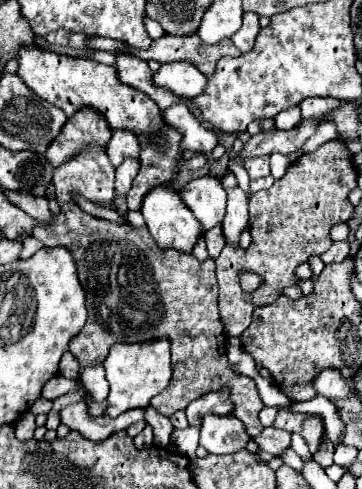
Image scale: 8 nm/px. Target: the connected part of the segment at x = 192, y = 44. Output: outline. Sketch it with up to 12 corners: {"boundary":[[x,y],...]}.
{"boundary":[[164,34],[142,60],[190,60],[204,76],[214,74],[224,56],[242,52],[232,40],[204,44],[198,34]]}

